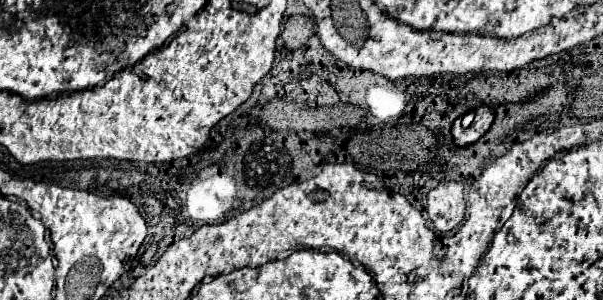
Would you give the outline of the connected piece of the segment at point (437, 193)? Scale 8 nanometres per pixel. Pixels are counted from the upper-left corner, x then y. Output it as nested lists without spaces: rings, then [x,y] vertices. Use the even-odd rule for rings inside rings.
[[[450,181],[434,187],[426,199],[426,213],[438,231],[452,231],[464,219],[464,185]]]

